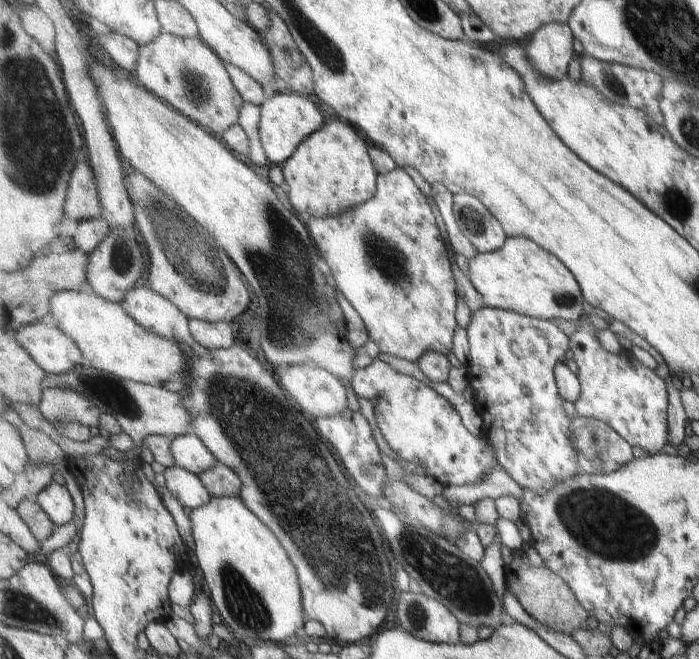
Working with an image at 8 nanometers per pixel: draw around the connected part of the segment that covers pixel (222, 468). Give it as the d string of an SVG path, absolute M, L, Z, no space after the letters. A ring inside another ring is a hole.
M221 462L200 477L215 498L239 497L242 494L242 480L239 475Z

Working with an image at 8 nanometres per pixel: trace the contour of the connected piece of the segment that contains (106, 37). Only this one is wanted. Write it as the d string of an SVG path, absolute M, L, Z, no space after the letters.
M115 33L103 34L101 44L107 48L107 52L113 56L119 66L123 66L126 73L134 74L140 57L140 44L132 38Z

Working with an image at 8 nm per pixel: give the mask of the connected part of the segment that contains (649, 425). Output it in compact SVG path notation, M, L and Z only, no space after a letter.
M585 322L571 334L572 344L570 350L578 364L578 377L582 386L579 400L575 402L575 412L579 416L591 417L610 424L625 440L633 446L643 449L650 455L659 455L672 451L670 444L669 422L669 383L661 378L657 370L650 370L627 350L621 353L612 353L605 350L597 340L596 329Z

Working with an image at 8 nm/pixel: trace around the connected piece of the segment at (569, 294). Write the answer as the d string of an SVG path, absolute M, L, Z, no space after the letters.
M508 237L501 250L479 253L469 261L469 276L481 294L485 306L521 313L528 317L551 320L577 320L589 307L580 282L556 254L532 238Z

